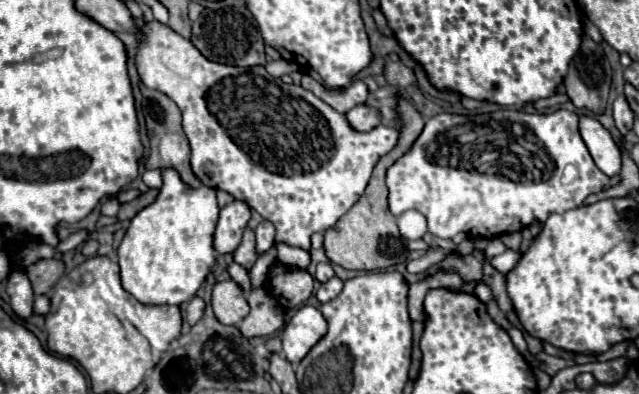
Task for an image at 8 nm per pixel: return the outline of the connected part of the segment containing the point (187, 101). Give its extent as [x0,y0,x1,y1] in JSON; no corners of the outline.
[134,19,398,249]

